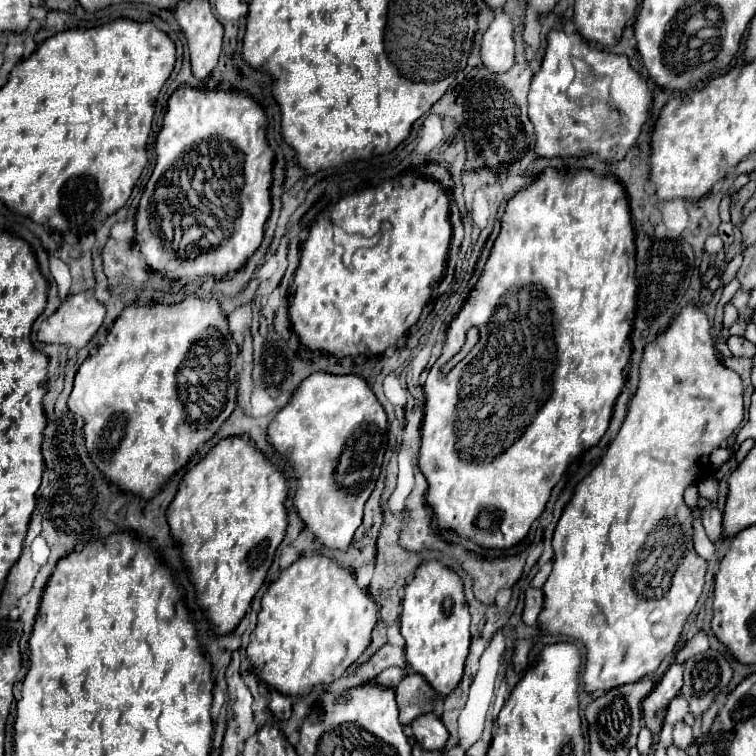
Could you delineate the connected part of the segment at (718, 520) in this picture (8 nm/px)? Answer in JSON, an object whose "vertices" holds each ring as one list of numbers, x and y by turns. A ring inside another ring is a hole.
{"vertices":[[716,501,702,509,702,523,704,523,704,529,706,529,708,537,712,541,718,541,720,533,722,533,722,513,720,513]]}

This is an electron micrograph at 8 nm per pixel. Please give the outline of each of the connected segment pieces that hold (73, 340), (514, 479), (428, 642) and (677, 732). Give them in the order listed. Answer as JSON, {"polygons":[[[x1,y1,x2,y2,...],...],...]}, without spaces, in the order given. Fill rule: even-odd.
{"polygons":[[[90,291,68,297,38,331,40,343,58,343,82,349,90,343,104,321,104,305]],[[546,169,542,175,538,175,538,179,530,187,520,189,508,201,506,211,502,215,502,229,486,261,486,267,478,283,474,285,470,297,466,299,464,307,450,323,450,329,446,331,444,351,432,365,428,379,424,383,426,405,424,405,424,419,422,419,422,445,418,451,418,467,428,481,426,503,432,507,440,529,448,529,462,537,468,537,470,541,486,549,508,549,518,545,528,535,534,519,542,515,554,485,566,473,568,465,584,451,598,445,598,441,608,429,614,401,624,387,622,371,628,365,630,353,632,353,630,331,632,331,634,305,636,305,636,275,634,275,636,259,634,257,636,257,634,229,628,213,626,193,624,193,624,187,614,177,598,177,587,169,575,171],[470,327,480,327,478,345,446,377,442,377,442,365,448,363,462,349,466,341,466,331]],[[428,561,418,567,402,601,400,633,406,641,406,663,442,697,448,697,462,679,470,647,470,611,462,579,452,569,438,561]],[[686,723,674,725,672,737,674,737,674,743,676,743,680,749,686,749,686,747,692,745,692,729,690,729]]]}

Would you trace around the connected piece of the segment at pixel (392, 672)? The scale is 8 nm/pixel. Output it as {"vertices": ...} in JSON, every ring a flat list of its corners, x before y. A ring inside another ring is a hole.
{"vertices":[[390,667,390,669,384,669,384,671,374,679,374,683,380,685,380,687,394,689,394,687,400,683,402,677,404,677,404,671,402,671,402,669,398,669,398,667]]}

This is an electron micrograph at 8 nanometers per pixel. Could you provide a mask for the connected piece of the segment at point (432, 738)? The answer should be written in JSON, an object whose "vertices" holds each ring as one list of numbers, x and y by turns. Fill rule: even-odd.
{"vertices":[[426,713,418,719,414,719,410,727,412,727,416,741,424,749,428,749,428,751,444,749,444,745,448,741,448,731,446,731,444,723,440,721,440,717,436,717,434,713]]}

